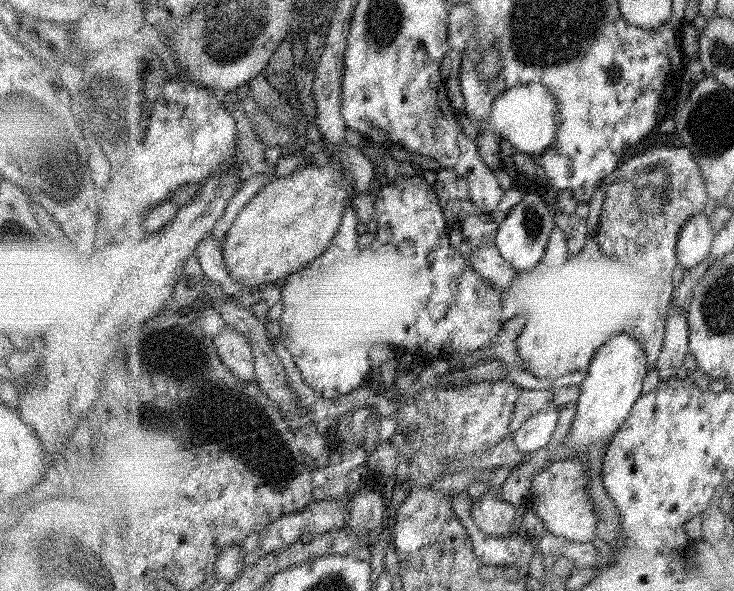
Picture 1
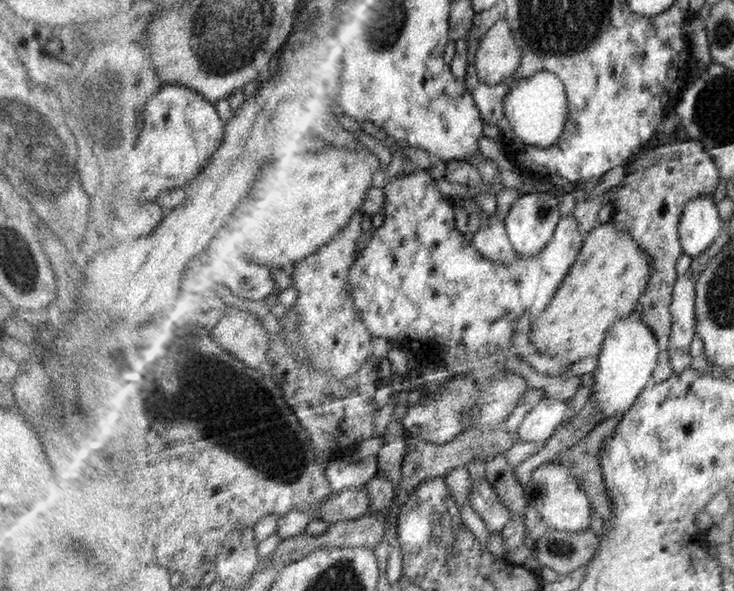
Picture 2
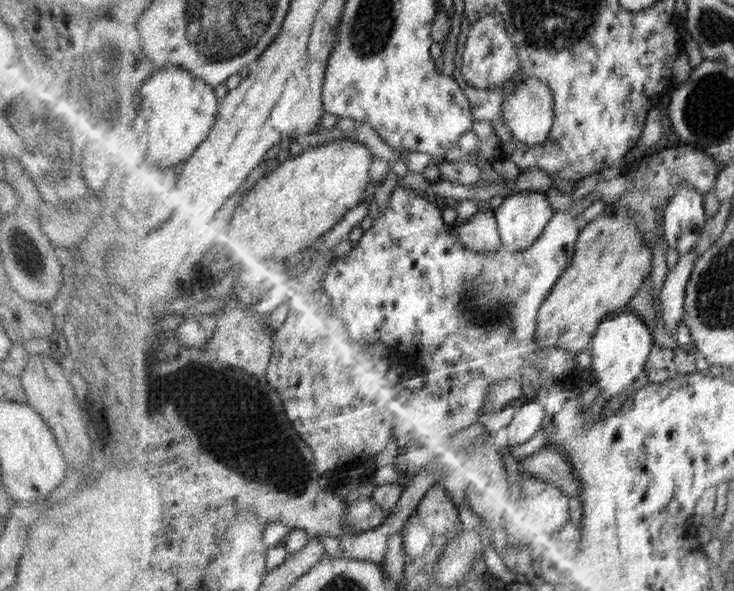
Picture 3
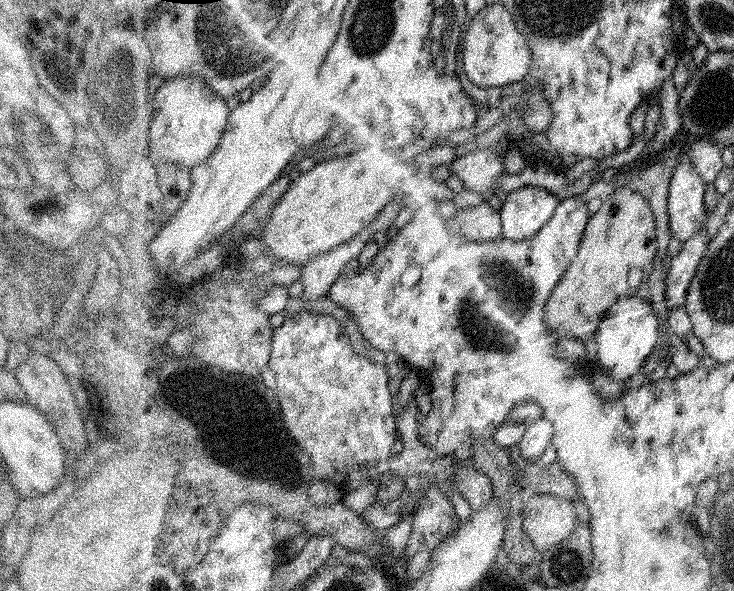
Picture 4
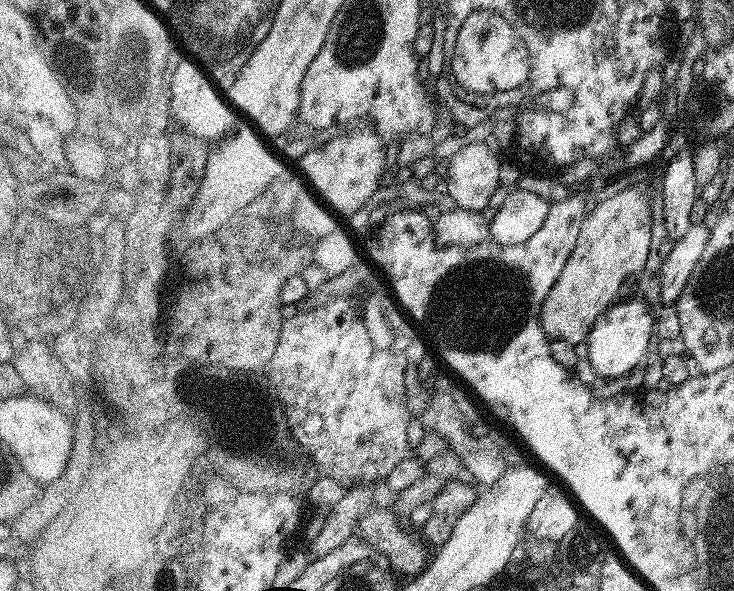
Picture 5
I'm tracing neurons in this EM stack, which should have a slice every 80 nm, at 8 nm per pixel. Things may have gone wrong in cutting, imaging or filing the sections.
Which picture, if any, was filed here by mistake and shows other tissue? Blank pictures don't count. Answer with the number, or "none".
none

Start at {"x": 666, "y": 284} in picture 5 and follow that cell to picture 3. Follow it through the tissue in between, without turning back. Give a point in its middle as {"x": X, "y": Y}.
{"x": 672, "y": 299}

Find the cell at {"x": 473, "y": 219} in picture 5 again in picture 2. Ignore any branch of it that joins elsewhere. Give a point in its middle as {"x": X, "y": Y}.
{"x": 491, "y": 239}

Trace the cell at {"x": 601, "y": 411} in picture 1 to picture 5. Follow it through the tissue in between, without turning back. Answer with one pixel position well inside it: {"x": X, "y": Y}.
{"x": 621, "y": 340}

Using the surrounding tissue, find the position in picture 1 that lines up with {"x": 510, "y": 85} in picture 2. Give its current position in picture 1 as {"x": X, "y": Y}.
{"x": 505, "y": 93}

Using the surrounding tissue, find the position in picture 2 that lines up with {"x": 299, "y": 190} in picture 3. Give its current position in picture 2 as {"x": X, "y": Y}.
{"x": 311, "y": 188}

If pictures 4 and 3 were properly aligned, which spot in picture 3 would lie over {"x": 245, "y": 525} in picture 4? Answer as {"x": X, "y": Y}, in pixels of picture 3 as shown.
{"x": 245, "y": 522}

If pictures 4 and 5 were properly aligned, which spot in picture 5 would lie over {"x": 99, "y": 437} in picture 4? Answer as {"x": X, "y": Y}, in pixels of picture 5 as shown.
{"x": 104, "y": 432}

